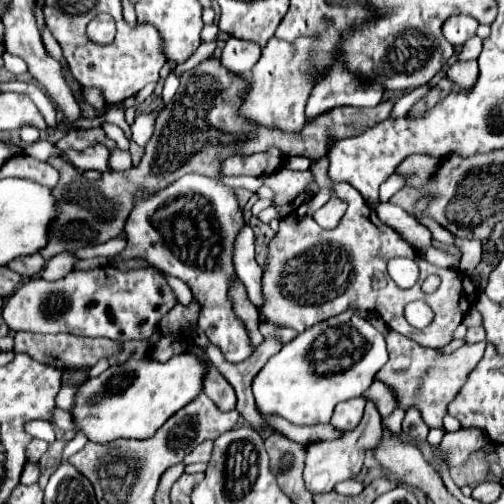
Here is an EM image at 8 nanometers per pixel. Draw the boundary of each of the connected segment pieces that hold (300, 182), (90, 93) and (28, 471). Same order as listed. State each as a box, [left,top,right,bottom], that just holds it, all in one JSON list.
[[264,167,314,204],[82,87,106,109],[20,463,40,485]]

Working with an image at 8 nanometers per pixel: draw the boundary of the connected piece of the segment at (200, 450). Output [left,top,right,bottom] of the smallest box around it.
[184,441,212,465]

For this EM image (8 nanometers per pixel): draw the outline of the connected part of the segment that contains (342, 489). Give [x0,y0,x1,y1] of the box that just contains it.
[334,479,362,495]

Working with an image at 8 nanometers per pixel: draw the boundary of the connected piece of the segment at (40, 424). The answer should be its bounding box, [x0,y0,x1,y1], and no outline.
[24,420,55,443]

